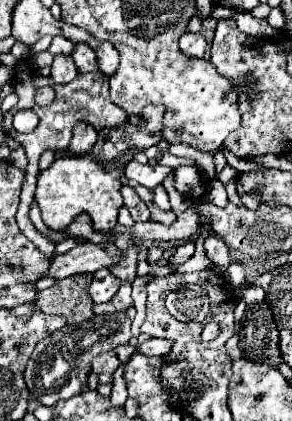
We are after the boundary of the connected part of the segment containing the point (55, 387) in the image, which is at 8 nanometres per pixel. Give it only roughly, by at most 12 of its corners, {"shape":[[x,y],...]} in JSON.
{"shape":[[124,313],[66,325],[24,371],[42,405],[80,395],[92,359],[132,337]]}

